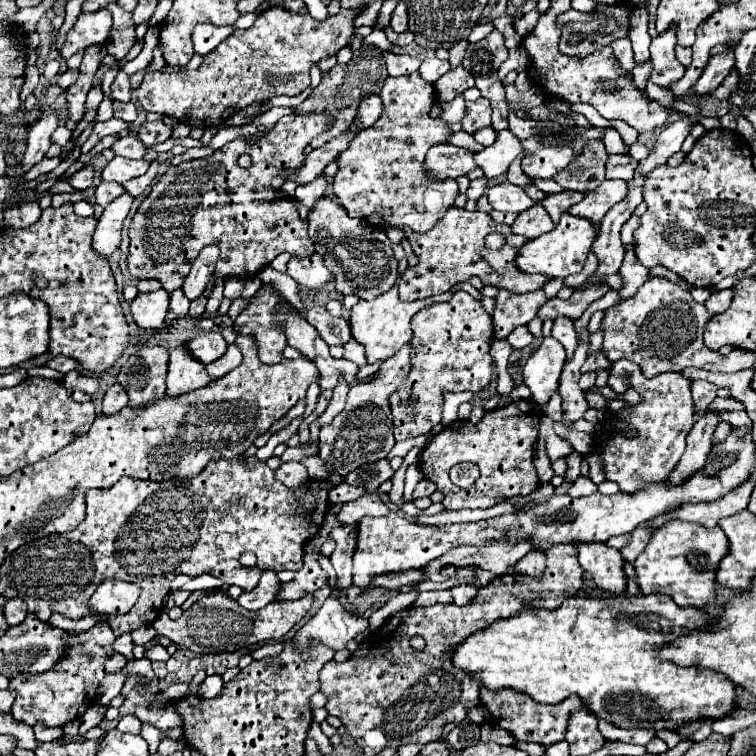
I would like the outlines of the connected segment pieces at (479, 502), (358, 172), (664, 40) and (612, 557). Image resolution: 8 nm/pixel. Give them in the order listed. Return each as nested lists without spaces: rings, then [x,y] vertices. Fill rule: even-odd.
[[[524,401],[524,409],[512,403],[508,407],[488,411],[478,425],[472,425],[470,421],[458,421],[440,431],[428,443],[428,447],[420,455],[420,471],[446,495],[442,501],[446,509],[488,509],[508,497],[530,495],[540,485],[532,463],[534,443],[538,439],[538,421],[538,405],[528,401]],[[464,461],[472,461],[480,467],[480,477],[470,489],[456,487],[448,477],[450,467]]]
[[[418,73],[404,77],[388,77],[384,81],[384,87],[380,89],[380,99],[384,107],[380,119],[370,129],[358,133],[358,137],[350,143],[342,157],[338,157],[338,173],[332,181],[334,195],[350,217],[358,217],[374,229],[386,231],[390,227],[408,225],[418,233],[430,231],[442,219],[442,213],[446,213],[446,209],[450,209],[454,205],[454,199],[458,197],[456,181],[434,181],[424,169],[426,151],[432,145],[444,143],[452,135],[444,121],[430,117],[430,109],[436,103],[434,85],[424,81]]]
[[[674,29],[664,31],[652,39],[652,45],[650,45],[650,53],[652,53],[650,81],[654,85],[666,87],[684,75],[684,65],[678,63],[676,55],[674,55],[674,45],[676,45]]]
[[[578,543],[576,549],[582,569],[592,575],[598,589],[612,595],[626,593],[624,559],[618,549],[610,549],[604,543]]]

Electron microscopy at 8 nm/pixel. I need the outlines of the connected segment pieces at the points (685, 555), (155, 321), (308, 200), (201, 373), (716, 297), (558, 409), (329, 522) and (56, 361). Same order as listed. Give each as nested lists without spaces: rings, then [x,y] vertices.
[[[674,519],[660,527],[644,553],[636,559],[636,581],[644,595],[650,593],[664,593],[674,599],[680,607],[704,607],[708,603],[714,603],[716,597],[716,577],[718,561],[726,557],[726,551],[730,551],[730,541],[726,539],[724,531],[720,527],[706,529],[696,523]]]
[[[164,289],[154,291],[154,293],[146,293],[146,295],[138,295],[130,303],[130,311],[132,311],[134,323],[140,329],[160,331],[164,321],[166,321],[168,303],[170,303],[170,295]]]
[[[318,177],[316,181],[312,181],[312,183],[308,183],[308,185],[300,185],[300,187],[296,187],[296,195],[294,195],[294,199],[298,199],[304,207],[314,209],[316,201],[322,199],[322,197],[326,195],[326,187],[328,187],[326,179],[324,179],[324,177]]]
[[[182,345],[168,353],[170,353],[170,365],[168,365],[168,379],[166,379],[168,385],[166,395],[178,397],[182,393],[190,393],[210,383],[206,367],[194,357],[190,357],[190,353],[182,349]]]
[[[724,289],[724,291],[712,293],[712,297],[704,305],[706,305],[710,315],[718,315],[718,313],[724,313],[730,307],[732,297],[734,297],[734,289]]]
[[[554,393],[554,395],[550,397],[548,407],[546,407],[546,417],[550,417],[552,421],[564,425],[564,421],[562,421],[562,397],[560,397],[558,393]]]
[[[332,513],[326,515],[320,531],[305,549],[302,569],[296,573],[296,577],[290,583],[282,585],[276,601],[294,601],[294,599],[304,597],[308,593],[314,593],[316,589],[328,584],[328,579],[323,575],[317,558],[321,552],[321,546],[329,537],[330,531],[334,527],[340,527],[340,525],[342,523],[338,521],[336,515],[332,515]]]
[[[60,355],[54,357],[54,359],[49,361],[46,366],[65,374],[71,370],[77,369],[79,364],[70,357]]]

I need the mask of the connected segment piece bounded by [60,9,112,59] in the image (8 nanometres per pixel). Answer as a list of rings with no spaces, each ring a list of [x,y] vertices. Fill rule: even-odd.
[[[100,9],[96,13],[82,12],[70,29],[67,35],[70,37],[70,41],[65,41],[60,50],[60,55],[64,59],[68,59],[80,49],[106,43],[110,29],[112,29],[112,15],[108,9]]]

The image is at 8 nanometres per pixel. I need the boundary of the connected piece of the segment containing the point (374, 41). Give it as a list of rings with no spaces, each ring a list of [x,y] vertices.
[[[376,27],[372,29],[372,33],[370,33],[364,41],[369,45],[376,45],[383,51],[391,51],[392,49],[392,43],[390,43],[386,35],[384,35],[384,31],[382,31],[382,29],[376,29]]]

